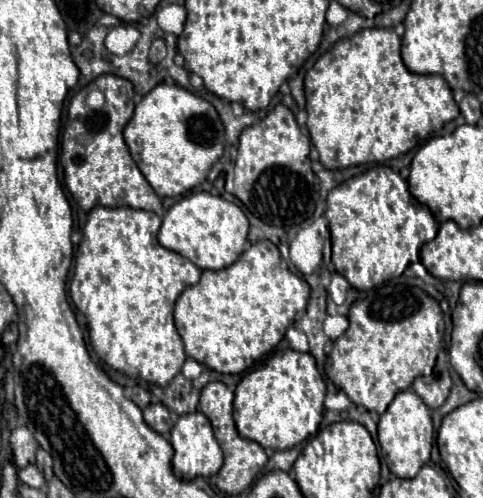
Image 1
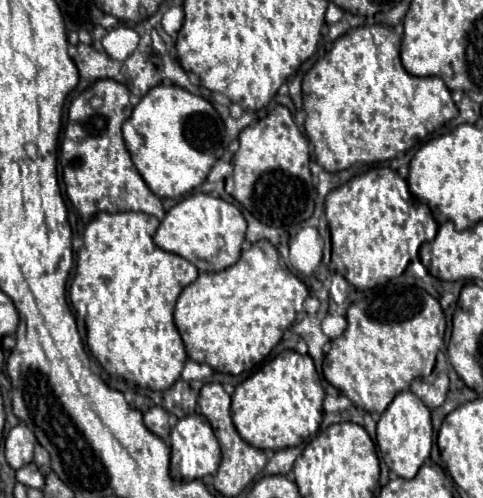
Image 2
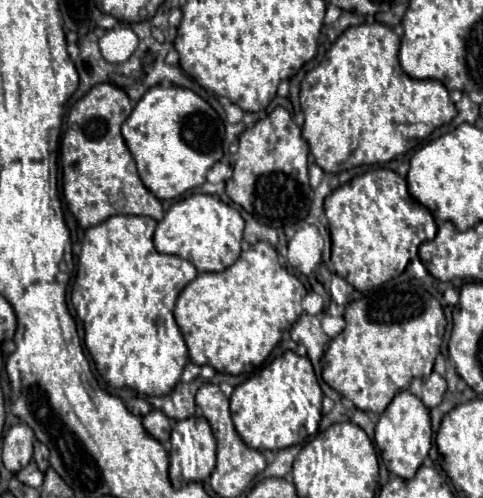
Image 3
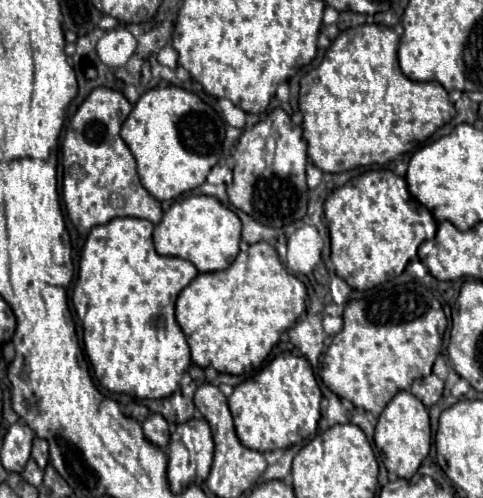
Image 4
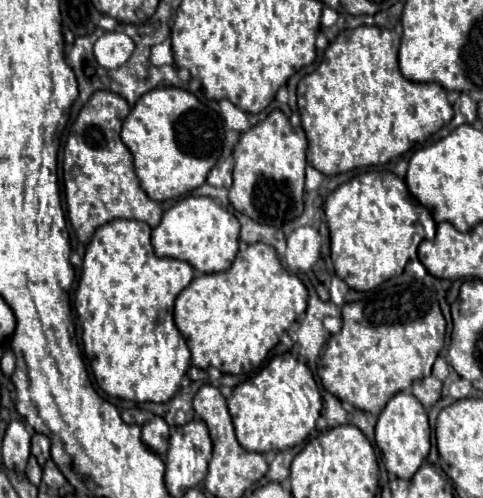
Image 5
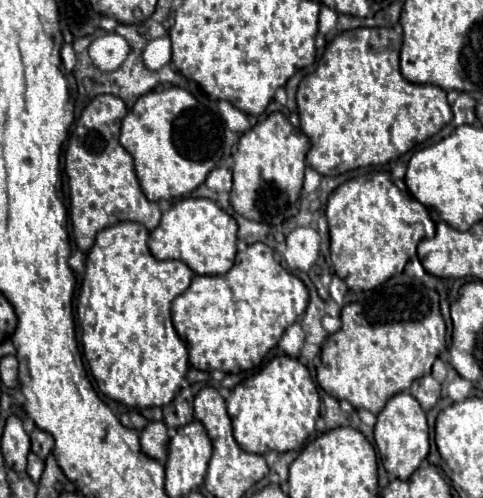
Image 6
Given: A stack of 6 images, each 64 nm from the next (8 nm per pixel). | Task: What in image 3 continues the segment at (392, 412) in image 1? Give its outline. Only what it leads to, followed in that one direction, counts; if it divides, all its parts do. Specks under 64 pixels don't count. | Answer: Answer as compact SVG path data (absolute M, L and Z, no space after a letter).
M408 390L398 392L394 400L388 404L388 408L382 412L375 426L374 443L390 472L406 480L412 478L420 468L420 464L424 462L424 458L428 456L432 446L430 412L422 404L422 400Z

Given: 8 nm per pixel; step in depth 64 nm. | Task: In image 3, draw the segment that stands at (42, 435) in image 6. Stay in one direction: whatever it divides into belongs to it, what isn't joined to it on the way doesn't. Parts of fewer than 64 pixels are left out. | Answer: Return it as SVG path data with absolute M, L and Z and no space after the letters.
M34 442L34 462L38 464L40 472L48 470L48 448L42 442Z

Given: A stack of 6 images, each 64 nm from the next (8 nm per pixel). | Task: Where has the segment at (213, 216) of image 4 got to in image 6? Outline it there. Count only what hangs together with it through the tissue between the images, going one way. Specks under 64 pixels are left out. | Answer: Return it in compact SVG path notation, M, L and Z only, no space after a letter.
M182 198L162 214L148 246L158 260L182 260L196 274L224 274L236 256L236 220L210 198Z

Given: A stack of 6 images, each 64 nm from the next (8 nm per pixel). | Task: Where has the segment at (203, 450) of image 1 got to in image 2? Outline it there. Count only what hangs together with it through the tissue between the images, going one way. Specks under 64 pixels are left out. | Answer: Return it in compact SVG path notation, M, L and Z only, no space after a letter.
M190 414L178 420L178 424L172 428L170 434L170 448L172 448L172 460L170 460L170 474L176 482L190 482L196 478L214 476L216 468L220 466L220 446L212 432L212 426L208 420L204 420L202 414Z

